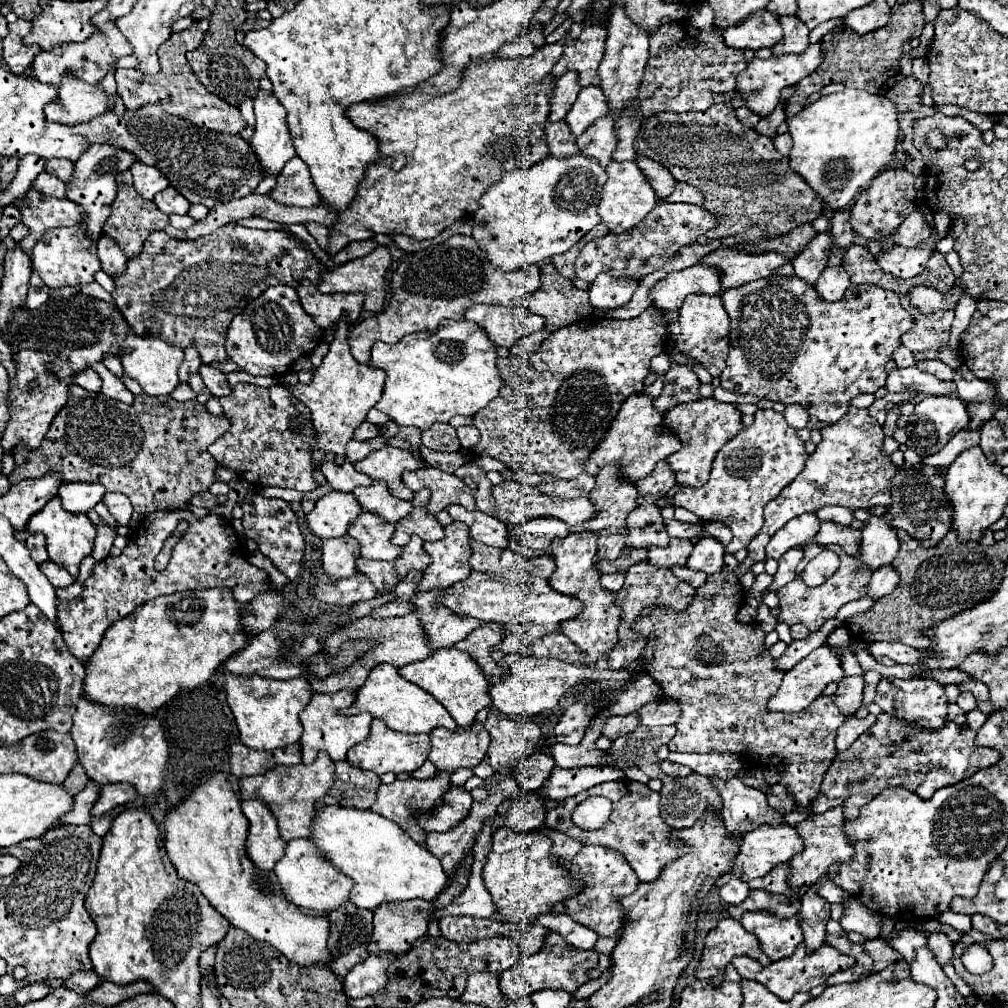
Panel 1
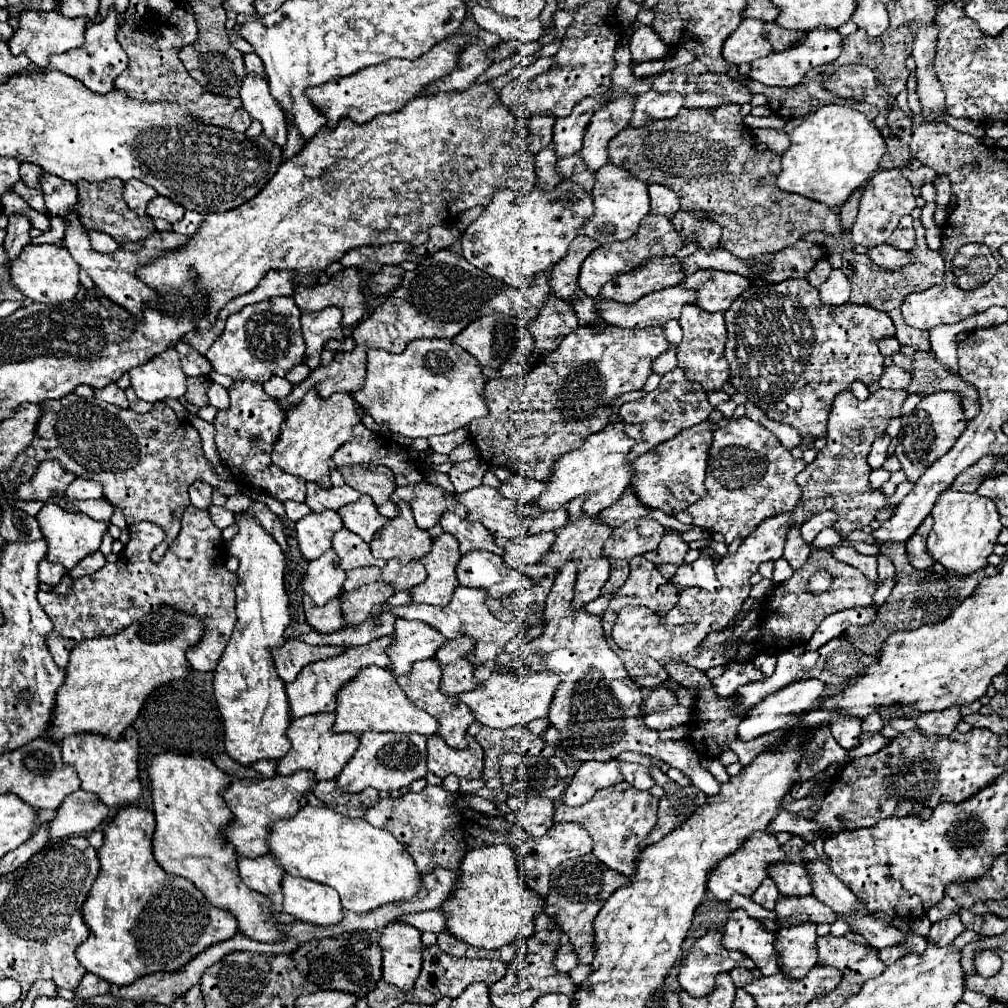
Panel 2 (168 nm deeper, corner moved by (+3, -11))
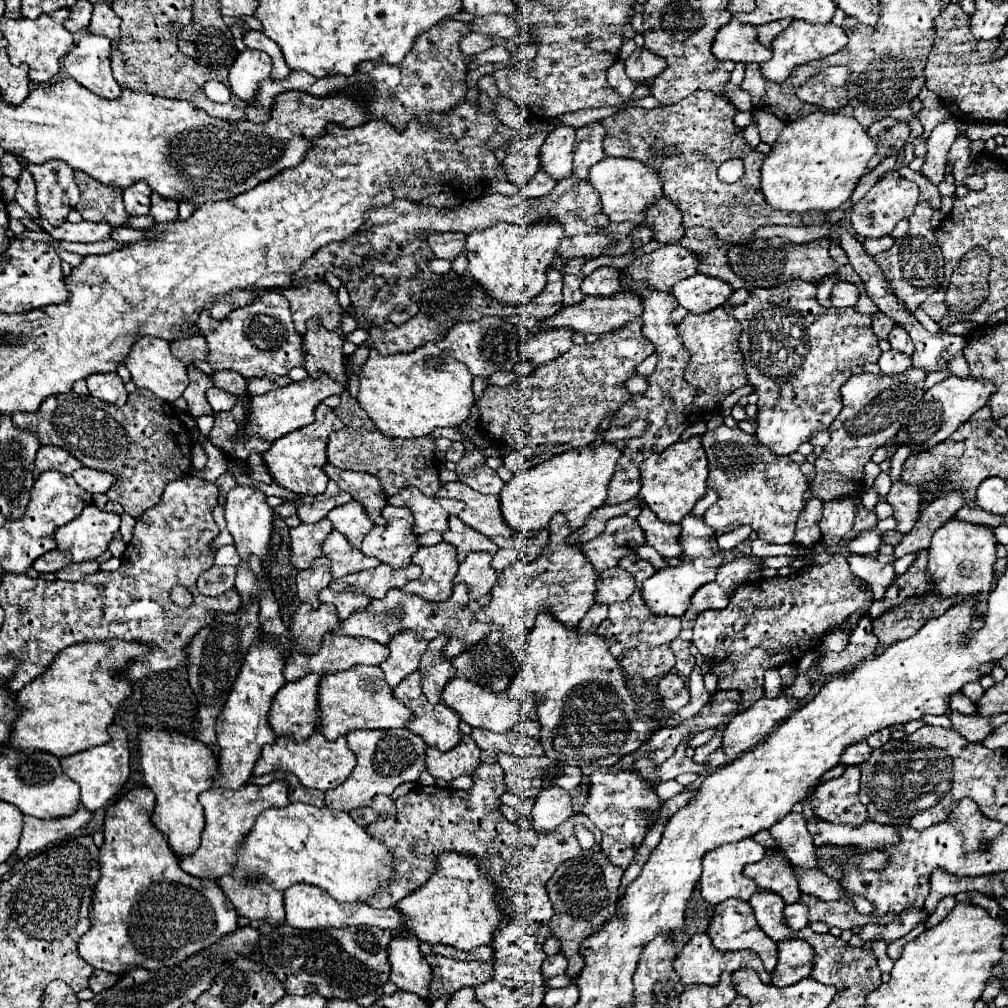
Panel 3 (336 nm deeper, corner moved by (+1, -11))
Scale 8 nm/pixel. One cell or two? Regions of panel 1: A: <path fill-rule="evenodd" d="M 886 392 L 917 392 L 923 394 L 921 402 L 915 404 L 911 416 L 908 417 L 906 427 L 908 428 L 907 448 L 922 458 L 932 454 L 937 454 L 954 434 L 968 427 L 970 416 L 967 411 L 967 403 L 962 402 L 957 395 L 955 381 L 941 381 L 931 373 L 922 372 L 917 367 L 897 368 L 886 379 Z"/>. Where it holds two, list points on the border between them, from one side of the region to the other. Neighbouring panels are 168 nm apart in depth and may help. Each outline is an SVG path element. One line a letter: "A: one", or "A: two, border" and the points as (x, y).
A: two, border (956, 395), (941, 395), (926, 396)

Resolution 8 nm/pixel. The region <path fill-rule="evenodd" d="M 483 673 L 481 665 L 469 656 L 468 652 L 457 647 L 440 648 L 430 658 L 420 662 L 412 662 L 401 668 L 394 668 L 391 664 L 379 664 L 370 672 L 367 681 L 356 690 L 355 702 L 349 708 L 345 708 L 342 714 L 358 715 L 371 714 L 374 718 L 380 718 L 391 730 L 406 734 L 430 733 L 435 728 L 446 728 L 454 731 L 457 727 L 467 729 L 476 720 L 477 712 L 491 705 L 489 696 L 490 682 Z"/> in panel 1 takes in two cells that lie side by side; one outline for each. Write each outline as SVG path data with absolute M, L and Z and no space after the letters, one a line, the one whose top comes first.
M457 647L437 649L437 652L432 654L430 658L409 663L399 668L398 671L403 678L417 684L441 702L441 705L451 714L456 725L460 728L469 728L476 720L477 712L491 705L489 677L483 673L481 665L477 664L468 652Z
M379 664L370 672L367 681L356 690L355 702L349 708L345 708L342 714L358 715L371 714L374 718L380 718L391 730L406 734L430 733L435 728L446 728L454 731L457 729L455 720L446 708L437 701L432 694L413 684L399 674L398 668L391 664Z

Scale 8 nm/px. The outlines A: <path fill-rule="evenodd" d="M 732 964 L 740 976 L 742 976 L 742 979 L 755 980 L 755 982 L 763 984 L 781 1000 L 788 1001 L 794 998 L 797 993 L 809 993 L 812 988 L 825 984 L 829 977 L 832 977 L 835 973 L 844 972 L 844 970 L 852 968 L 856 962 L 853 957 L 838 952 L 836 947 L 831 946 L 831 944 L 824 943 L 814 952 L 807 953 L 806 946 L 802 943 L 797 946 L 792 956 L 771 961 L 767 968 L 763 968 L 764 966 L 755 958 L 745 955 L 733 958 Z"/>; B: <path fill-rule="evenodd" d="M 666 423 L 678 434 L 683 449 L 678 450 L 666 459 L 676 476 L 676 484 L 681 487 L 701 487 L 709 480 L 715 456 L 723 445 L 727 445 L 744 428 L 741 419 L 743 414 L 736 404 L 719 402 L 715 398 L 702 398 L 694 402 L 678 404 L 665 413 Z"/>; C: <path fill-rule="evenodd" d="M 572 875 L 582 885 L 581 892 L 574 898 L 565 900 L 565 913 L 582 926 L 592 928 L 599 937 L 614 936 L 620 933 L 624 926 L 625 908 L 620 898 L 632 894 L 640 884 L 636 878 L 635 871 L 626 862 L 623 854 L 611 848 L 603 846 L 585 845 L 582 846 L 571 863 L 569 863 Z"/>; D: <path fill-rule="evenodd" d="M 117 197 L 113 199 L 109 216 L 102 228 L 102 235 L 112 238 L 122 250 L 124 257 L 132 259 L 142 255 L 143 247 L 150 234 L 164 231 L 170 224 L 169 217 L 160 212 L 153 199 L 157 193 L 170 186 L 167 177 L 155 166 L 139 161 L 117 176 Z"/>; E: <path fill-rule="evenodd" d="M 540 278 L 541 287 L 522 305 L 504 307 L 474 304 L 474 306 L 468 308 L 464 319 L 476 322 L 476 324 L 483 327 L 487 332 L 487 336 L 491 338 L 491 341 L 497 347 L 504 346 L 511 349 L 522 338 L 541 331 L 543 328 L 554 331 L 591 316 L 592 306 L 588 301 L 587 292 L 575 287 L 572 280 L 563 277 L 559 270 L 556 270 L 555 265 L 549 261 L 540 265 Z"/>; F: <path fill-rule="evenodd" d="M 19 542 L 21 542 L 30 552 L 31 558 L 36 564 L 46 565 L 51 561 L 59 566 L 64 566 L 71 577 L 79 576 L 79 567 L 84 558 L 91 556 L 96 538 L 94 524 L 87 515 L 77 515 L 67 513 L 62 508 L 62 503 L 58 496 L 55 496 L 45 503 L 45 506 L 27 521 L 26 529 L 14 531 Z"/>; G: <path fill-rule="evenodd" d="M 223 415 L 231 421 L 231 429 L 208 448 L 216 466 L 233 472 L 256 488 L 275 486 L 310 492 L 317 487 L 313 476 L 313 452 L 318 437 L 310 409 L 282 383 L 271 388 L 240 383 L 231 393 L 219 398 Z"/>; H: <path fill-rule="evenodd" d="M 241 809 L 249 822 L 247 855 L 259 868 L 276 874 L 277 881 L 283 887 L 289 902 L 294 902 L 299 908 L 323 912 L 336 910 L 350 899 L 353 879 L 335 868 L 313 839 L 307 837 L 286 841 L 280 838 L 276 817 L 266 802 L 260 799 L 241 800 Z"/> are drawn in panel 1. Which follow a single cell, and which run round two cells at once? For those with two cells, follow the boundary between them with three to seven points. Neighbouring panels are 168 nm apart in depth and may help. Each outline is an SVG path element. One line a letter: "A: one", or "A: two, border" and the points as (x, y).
A: one
B: one
C: one
D: two, border (130, 170), (134, 189), (143, 197), (152, 200)
E: two, border (522, 304), (532, 313), (541, 315), (545, 319), (546, 327)
F: two, border (26, 529), (28, 533), (39, 532), (43, 536), (50, 560)
G: one
H: two, border (287, 841), (282, 855), (272, 867), (273, 870)

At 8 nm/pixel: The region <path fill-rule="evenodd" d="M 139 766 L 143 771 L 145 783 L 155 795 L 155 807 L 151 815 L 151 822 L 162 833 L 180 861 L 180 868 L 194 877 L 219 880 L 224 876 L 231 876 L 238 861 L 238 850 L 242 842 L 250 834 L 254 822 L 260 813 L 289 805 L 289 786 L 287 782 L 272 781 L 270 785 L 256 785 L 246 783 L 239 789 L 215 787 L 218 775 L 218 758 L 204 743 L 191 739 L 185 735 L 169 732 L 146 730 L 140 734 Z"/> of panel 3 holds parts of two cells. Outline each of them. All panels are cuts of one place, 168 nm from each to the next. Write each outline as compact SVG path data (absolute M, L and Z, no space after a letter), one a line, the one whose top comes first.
M146 730L140 734L139 766L145 783L155 795L151 822L162 833L181 861L198 850L206 824L199 795L215 786L218 775L218 758L204 743L185 735Z
M272 781L270 785L256 785L246 783L239 789L211 787L199 795L206 824L201 835L201 843L195 853L183 857L179 862L180 868L194 877L219 880L224 876L231 876L238 861L238 850L242 842L250 834L254 822L260 813L289 805L289 786L287 782Z

